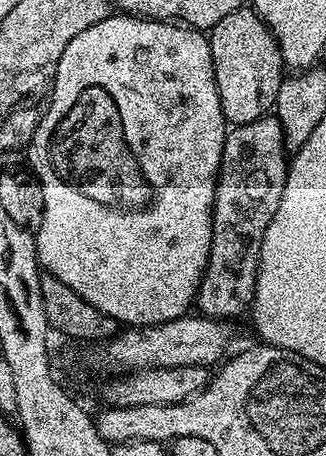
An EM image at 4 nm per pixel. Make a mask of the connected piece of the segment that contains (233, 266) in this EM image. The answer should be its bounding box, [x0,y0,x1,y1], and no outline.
[196,115,288,323]

